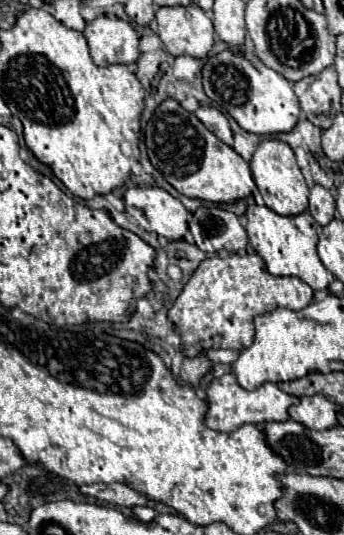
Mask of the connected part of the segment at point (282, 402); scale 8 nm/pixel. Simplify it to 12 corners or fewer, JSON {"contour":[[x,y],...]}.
{"contour":[[231,373],[205,389],[205,425],[235,431],[243,423],[289,419],[297,397],[275,383],[255,391]]}

